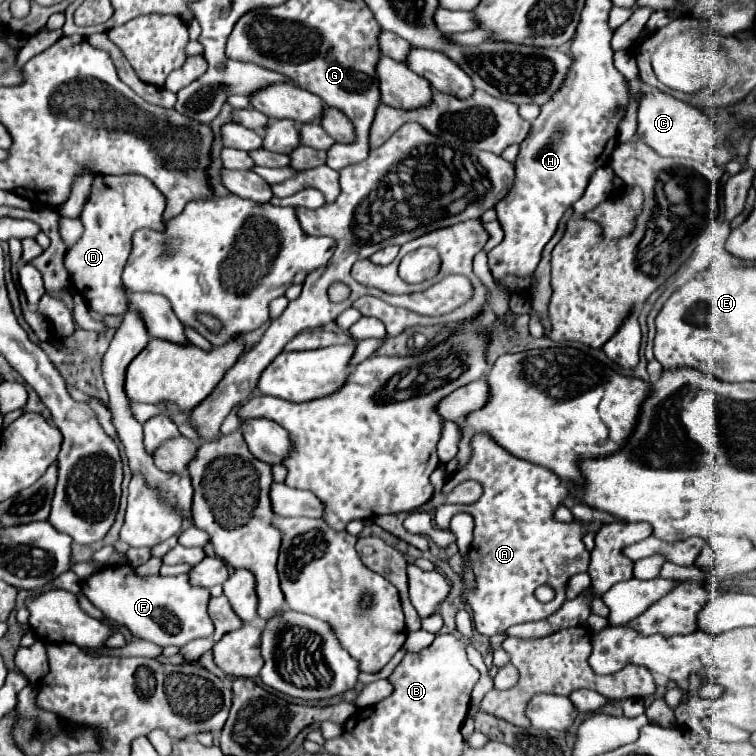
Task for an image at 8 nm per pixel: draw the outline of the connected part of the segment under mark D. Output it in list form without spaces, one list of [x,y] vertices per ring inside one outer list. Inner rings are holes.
[[[123,174],[123,176],[95,176],[91,182],[91,192],[85,202],[81,222],[85,226],[83,236],[65,252],[63,264],[69,272],[69,280],[73,288],[83,296],[85,304],[101,314],[123,316],[127,306],[125,288],[121,282],[123,262],[131,254],[131,238],[139,228],[163,230],[161,214],[165,202],[161,192],[139,174]]]

